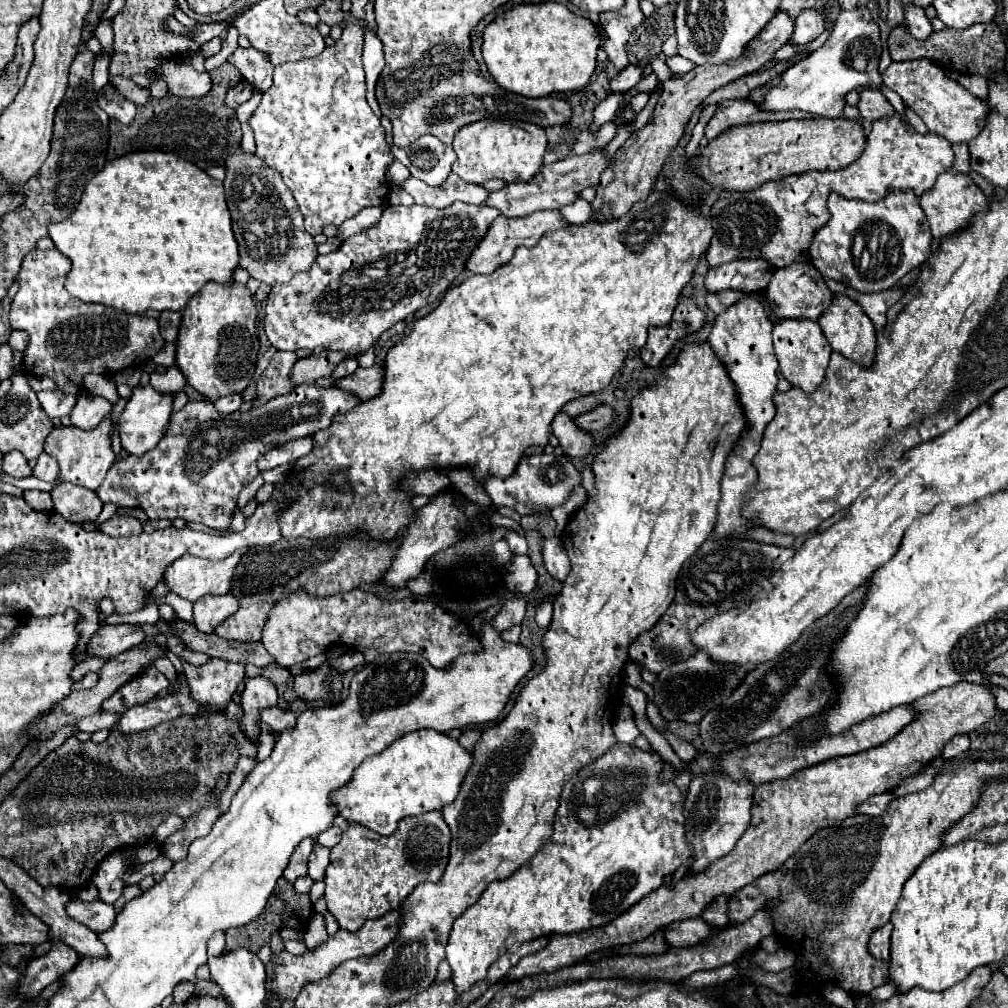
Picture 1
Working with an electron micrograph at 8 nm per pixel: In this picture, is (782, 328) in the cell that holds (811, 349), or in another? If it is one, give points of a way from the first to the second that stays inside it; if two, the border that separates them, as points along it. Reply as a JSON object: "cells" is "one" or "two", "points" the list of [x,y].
{"cells":"one","points":[[812,327],[803,327]]}

